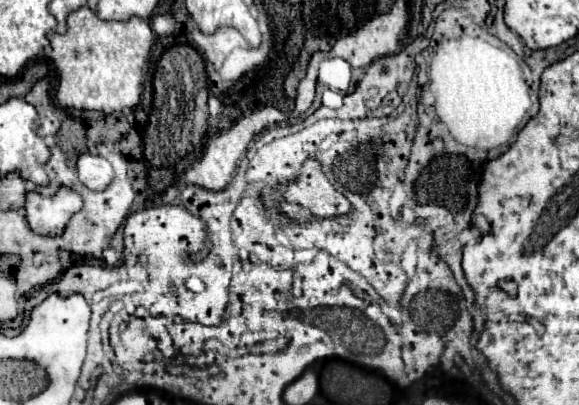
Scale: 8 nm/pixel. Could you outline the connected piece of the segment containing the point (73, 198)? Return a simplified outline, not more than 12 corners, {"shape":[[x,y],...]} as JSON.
{"shape":[[30,191],[26,221],[38,235],[60,235],[82,197]]}

